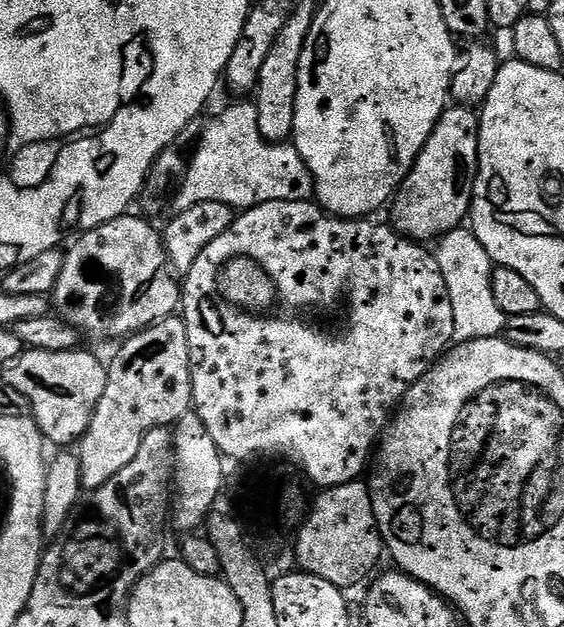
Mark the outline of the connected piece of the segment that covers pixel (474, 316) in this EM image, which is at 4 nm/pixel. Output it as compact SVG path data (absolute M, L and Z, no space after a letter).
M461 226L443 234L436 247L434 255L452 303L454 342L499 337L505 331L508 316L496 304L492 294L491 272L494 265L479 238L469 227Z

